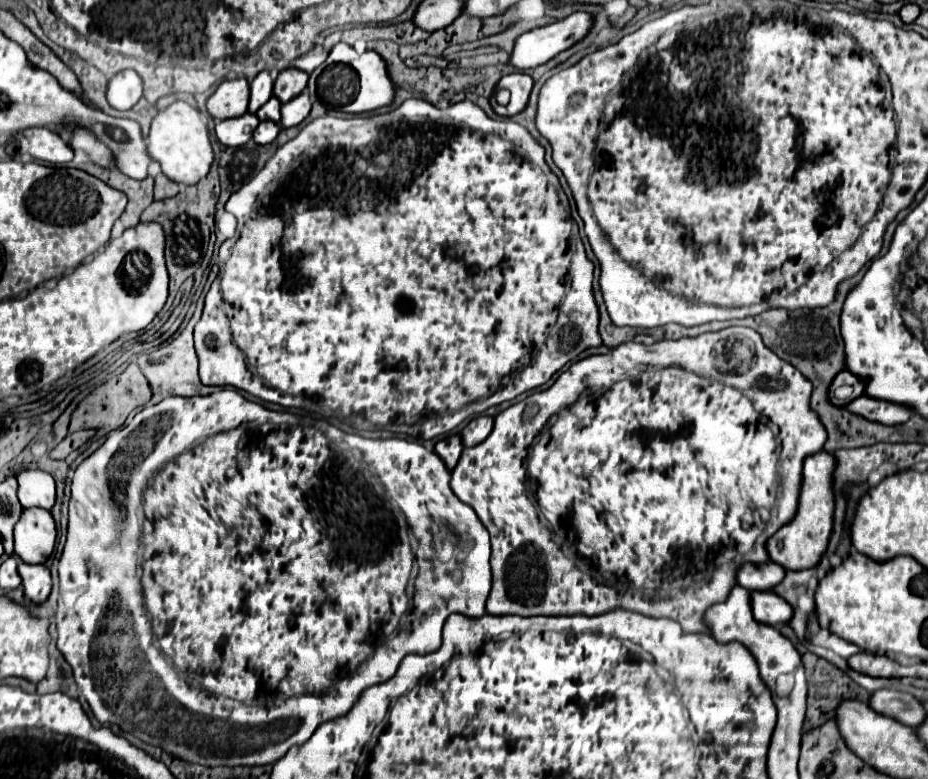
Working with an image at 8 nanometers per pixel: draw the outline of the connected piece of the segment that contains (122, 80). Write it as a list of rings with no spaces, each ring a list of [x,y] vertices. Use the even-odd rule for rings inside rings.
[[[123,70],[109,80],[107,100],[115,110],[131,110],[143,96],[143,80],[133,70]]]

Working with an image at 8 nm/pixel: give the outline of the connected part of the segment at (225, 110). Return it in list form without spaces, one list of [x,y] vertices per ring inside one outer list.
[[[245,78],[225,80],[219,88],[209,96],[207,110],[217,120],[237,118],[247,112],[249,104],[249,82]]]

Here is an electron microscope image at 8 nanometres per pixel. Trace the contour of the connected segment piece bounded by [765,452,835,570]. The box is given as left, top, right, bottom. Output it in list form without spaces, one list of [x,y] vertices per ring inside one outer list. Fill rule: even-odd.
[[[817,452],[803,460],[803,480],[799,488],[797,514],[791,522],[781,526],[765,544],[771,562],[777,562],[787,570],[805,570],[819,564],[833,528],[833,506],[835,506],[833,490],[831,490],[833,470],[835,470],[835,460],[829,452]]]

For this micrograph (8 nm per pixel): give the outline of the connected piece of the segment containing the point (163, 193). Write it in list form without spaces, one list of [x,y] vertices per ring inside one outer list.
[[[165,174],[155,176],[155,200],[165,200],[179,194],[179,184],[169,180]]]

